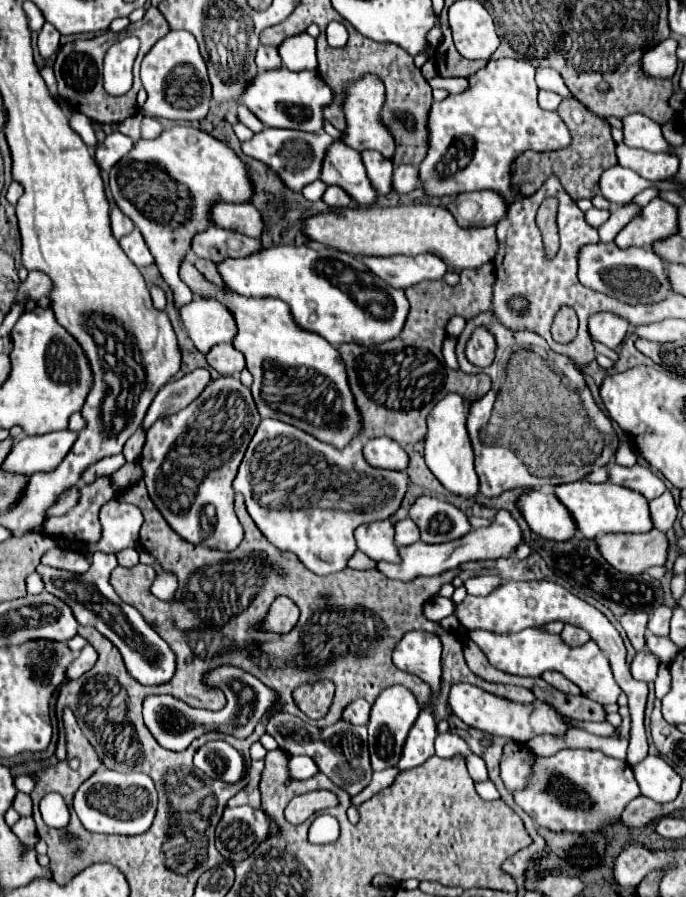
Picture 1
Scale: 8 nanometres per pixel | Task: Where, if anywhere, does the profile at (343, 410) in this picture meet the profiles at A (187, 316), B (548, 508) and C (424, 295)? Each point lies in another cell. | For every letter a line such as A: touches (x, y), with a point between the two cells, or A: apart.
A: touches (227, 308)
B: apart
C: touches (351, 390)

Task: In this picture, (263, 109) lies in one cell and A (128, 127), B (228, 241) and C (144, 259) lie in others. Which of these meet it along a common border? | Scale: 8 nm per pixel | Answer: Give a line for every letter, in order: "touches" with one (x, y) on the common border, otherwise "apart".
A: apart
B: apart
C: apart

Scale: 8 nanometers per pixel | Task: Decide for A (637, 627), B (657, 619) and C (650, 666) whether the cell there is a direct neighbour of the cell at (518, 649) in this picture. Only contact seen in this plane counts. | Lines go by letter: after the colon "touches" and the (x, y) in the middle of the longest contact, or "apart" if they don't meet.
A: apart
B: apart
C: apart

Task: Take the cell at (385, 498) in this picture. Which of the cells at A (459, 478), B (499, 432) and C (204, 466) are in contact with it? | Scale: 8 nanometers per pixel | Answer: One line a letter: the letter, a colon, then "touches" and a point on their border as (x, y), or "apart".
A: apart
B: apart
C: touches (243, 455)

